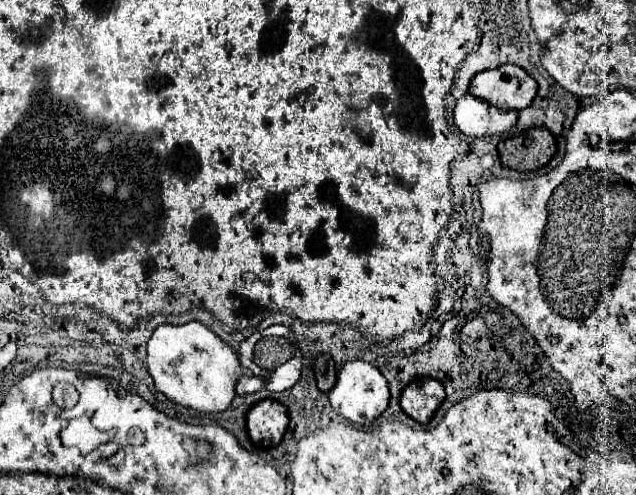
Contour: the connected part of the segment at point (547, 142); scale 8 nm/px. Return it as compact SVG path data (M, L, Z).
M531 128L515 138L499 142L503 166L519 172L539 170L553 158L555 150L555 136L547 128Z

